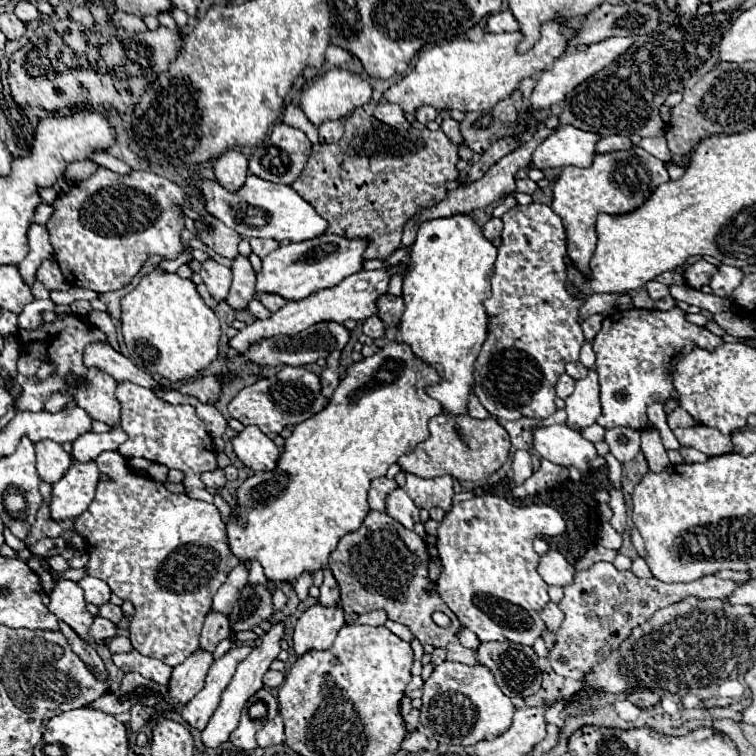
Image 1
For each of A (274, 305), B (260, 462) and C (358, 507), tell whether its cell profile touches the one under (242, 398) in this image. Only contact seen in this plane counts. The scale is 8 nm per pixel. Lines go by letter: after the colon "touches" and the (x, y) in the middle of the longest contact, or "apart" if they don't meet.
A: apart
B: touches (257, 427)
C: touches (312, 415)

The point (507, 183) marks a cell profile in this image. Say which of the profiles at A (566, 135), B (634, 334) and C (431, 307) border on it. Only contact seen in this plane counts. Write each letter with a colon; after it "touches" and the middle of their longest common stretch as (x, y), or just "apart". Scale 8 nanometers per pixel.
A: touches (536, 149)
B: apart
C: touches (435, 218)

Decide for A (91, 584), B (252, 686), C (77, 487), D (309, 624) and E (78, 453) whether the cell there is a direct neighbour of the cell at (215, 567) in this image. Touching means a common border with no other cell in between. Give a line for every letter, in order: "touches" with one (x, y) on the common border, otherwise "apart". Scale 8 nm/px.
A: touches (102, 580)
B: apart
C: touches (90, 501)
D: apart
E: touches (103, 452)

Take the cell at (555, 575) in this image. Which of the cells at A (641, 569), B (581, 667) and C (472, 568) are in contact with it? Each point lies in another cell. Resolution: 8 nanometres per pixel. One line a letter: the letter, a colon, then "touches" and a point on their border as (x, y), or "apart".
A: apart
B: touches (572, 580)
C: touches (540, 574)

